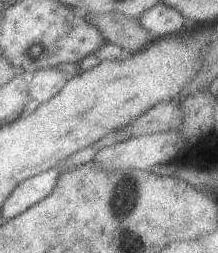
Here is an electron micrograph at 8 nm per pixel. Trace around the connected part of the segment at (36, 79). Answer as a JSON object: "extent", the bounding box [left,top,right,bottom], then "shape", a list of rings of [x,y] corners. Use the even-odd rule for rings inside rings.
{"extent":[29,66,66,104],"shape":[[[56,66],[47,69],[40,69],[29,76],[29,99],[38,101],[40,104],[47,99],[57,95],[66,82],[66,73],[57,69]]]}

